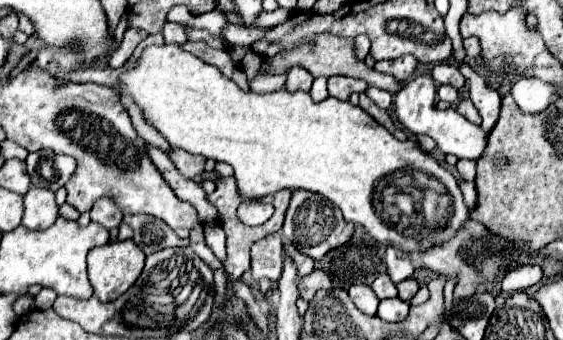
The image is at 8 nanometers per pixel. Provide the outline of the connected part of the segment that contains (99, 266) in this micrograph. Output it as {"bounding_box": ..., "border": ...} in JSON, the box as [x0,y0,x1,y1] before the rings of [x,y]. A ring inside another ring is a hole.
{"bounding_box":[87,240,145,302],"border":[[[133,240],[109,242],[87,254],[89,280],[101,302],[111,302],[125,294],[139,278],[145,254]]]}

